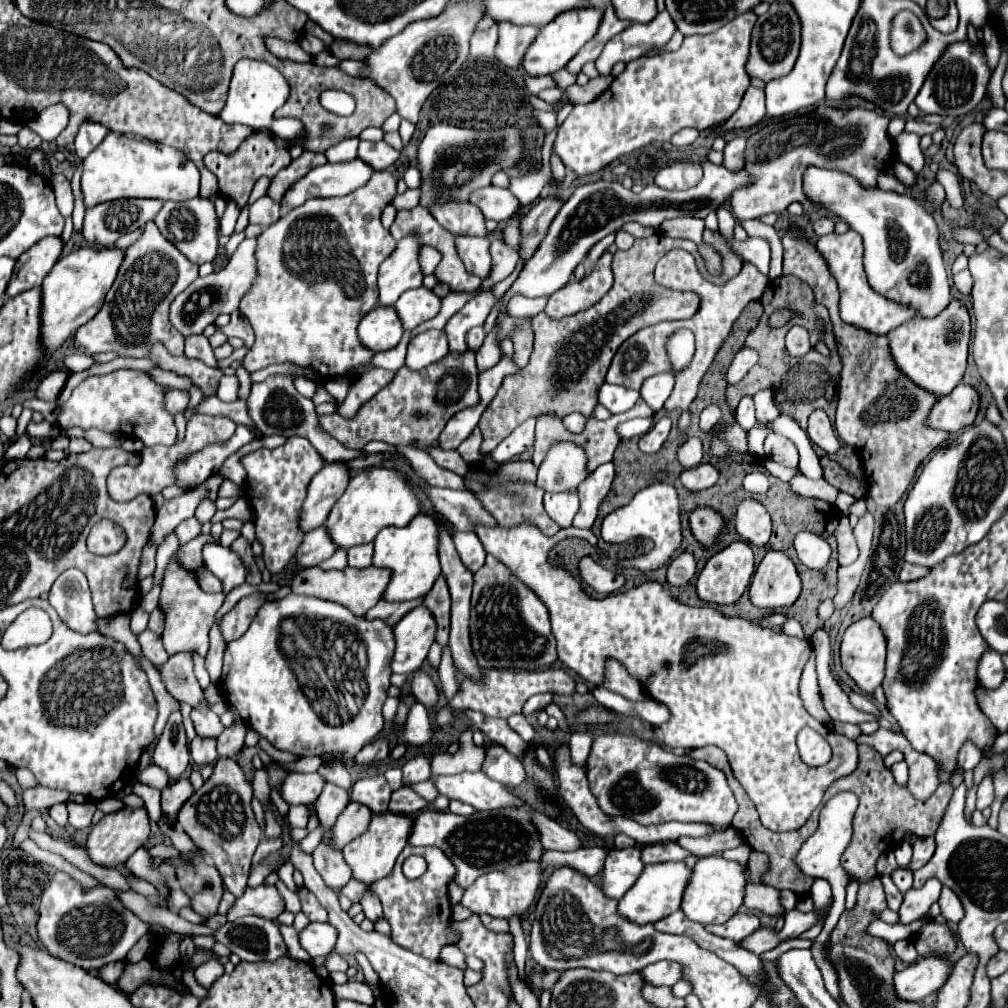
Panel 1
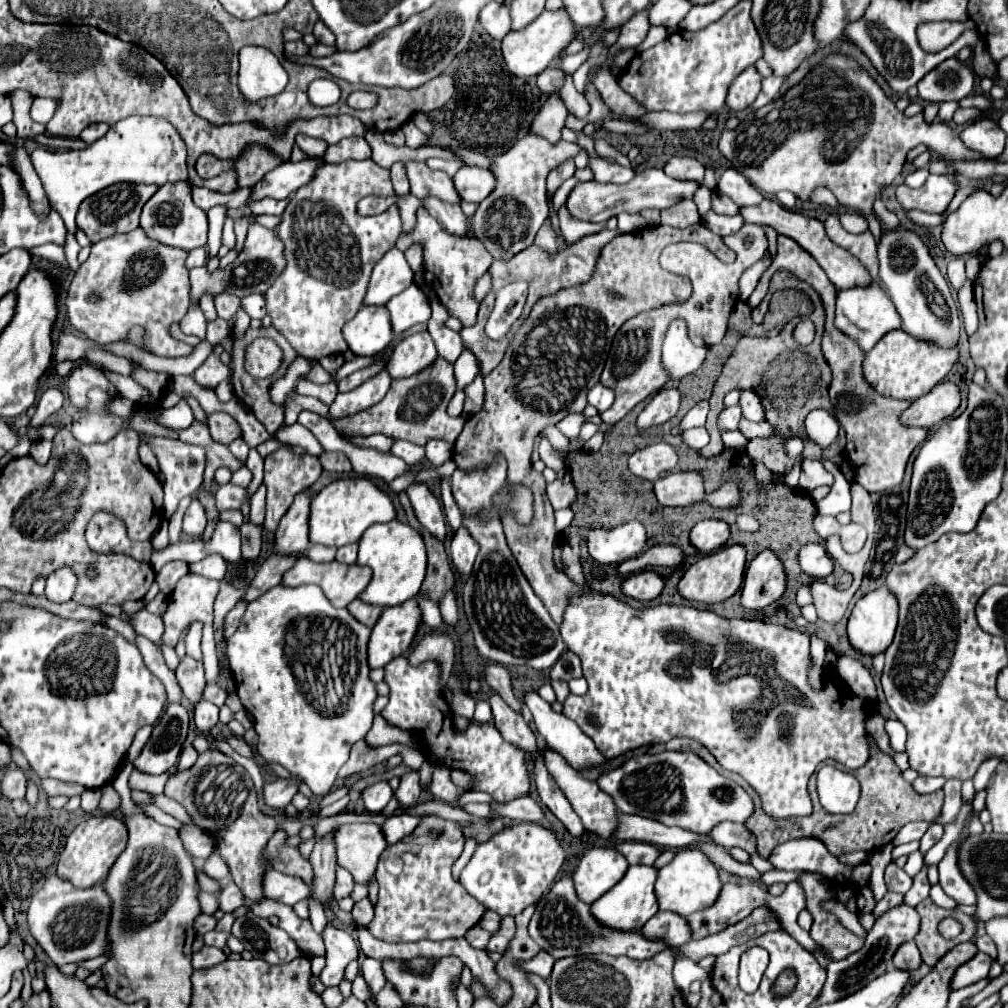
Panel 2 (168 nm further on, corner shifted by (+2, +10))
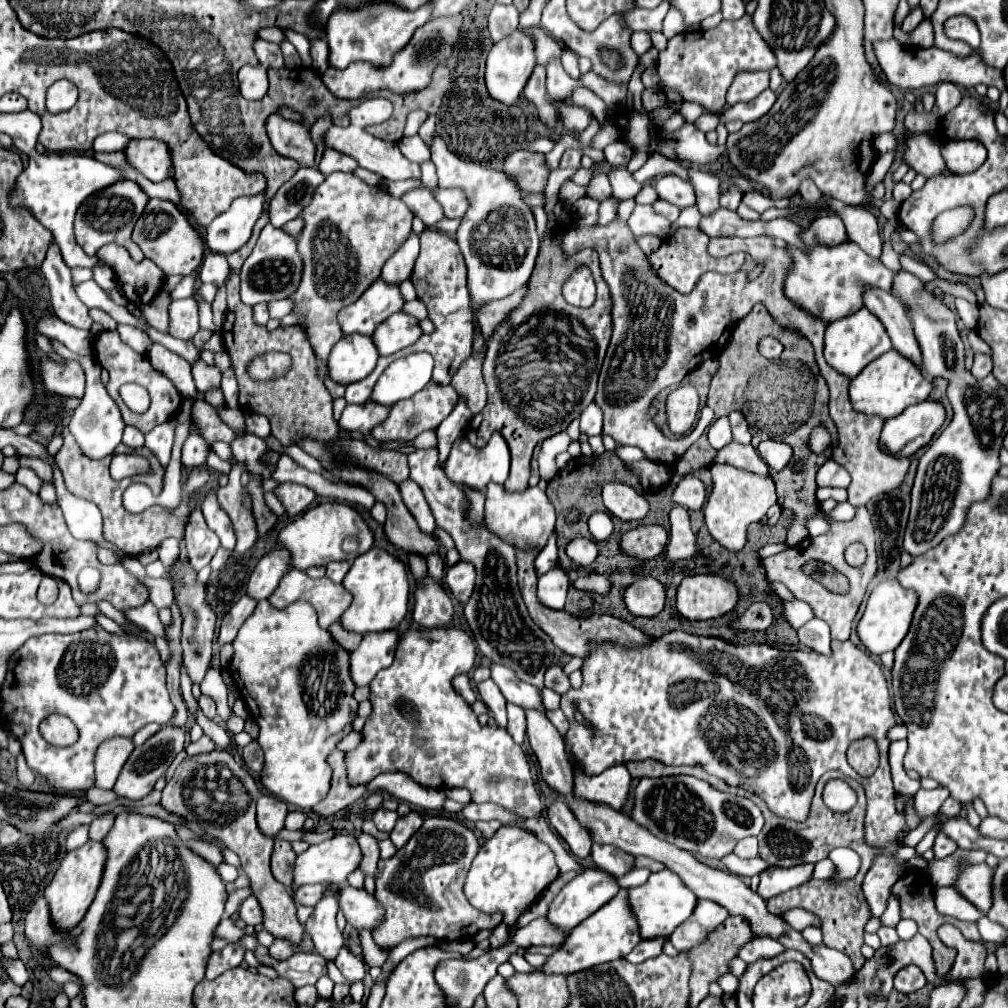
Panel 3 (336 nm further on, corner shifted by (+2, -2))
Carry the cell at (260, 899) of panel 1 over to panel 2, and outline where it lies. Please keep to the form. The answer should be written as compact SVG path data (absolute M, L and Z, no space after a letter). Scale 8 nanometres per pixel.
M269 869L265 873L263 891L265 891L265 895L263 895L265 899L273 899L273 901L279 901L279 903L285 903L285 905L295 905L297 901L311 895L309 887L301 879L283 875L275 869Z

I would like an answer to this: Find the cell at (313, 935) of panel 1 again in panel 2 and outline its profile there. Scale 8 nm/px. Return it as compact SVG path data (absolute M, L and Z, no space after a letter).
M331 923L325 925L321 937L323 937L325 947L327 947L327 965L319 973L319 979L323 981L325 987L333 987L333 985L341 983L345 967L349 965L349 961L357 959L359 947L349 931L333 927Z

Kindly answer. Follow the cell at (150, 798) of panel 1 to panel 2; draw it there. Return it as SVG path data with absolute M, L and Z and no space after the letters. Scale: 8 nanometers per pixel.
M183 823L181 829L177 831L179 837L183 839L183 847L185 851L195 859L195 861L205 861L209 857L209 853L213 851L213 839L207 837L205 831L201 831L199 827L193 827L189 823Z

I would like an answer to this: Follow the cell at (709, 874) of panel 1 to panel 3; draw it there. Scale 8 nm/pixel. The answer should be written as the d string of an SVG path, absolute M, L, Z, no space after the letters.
M667 869L651 873L647 883L629 889L629 907L637 919L639 935L643 939L669 937L679 923L689 919L695 903L697 903L697 897L681 883L681 879L673 871L667 871Z

